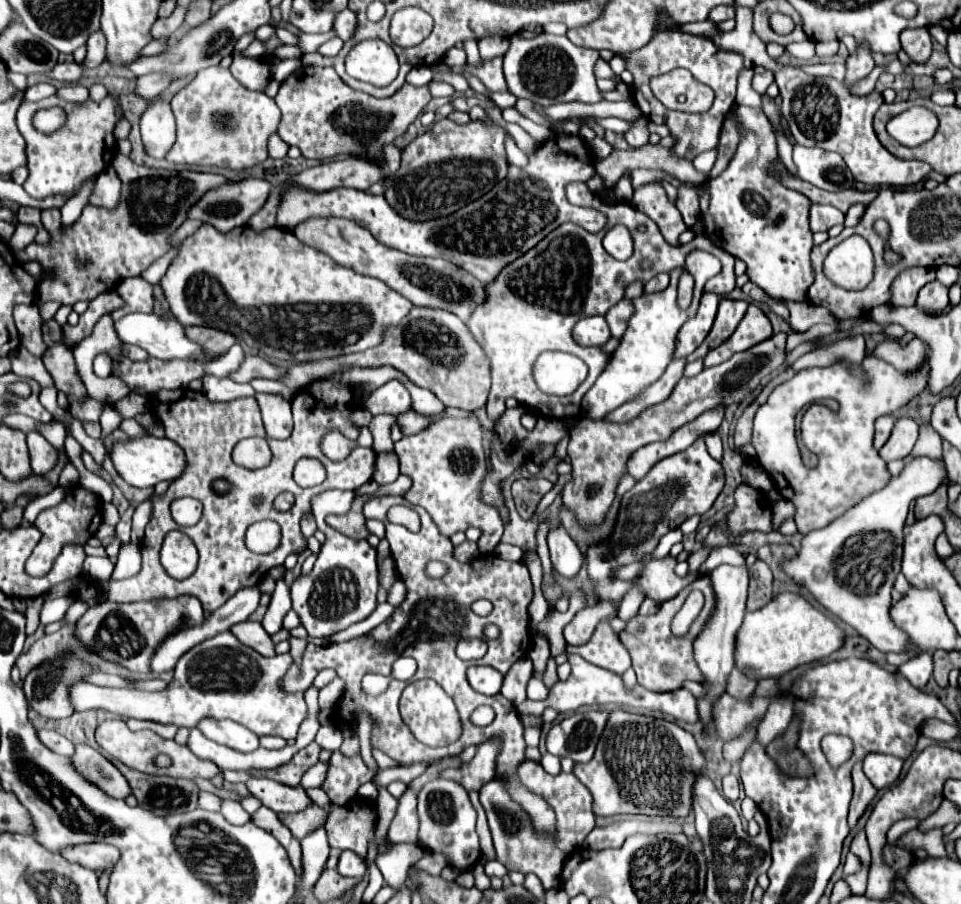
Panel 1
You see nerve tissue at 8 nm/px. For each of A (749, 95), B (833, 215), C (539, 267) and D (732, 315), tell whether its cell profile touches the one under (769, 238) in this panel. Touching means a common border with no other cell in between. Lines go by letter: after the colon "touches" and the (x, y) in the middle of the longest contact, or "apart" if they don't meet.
A: touches (749, 106)
B: touches (808, 219)
C: touches (718, 246)
D: apart

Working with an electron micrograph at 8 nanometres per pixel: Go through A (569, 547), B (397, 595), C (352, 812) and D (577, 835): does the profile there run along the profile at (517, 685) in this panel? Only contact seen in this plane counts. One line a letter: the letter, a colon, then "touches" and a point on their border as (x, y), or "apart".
A: apart
B: apart
C: apart
D: apart

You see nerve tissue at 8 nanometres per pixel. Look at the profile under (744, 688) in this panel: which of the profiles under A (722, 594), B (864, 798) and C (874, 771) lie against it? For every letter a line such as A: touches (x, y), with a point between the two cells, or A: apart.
A: touches (726, 678)
B: apart
C: apart

